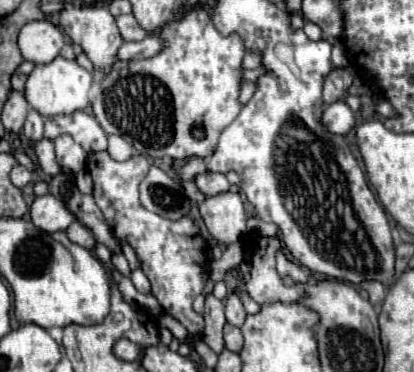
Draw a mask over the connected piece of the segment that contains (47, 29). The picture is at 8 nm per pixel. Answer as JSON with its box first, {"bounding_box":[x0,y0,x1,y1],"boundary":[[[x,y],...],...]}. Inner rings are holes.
{"bounding_box":[19,20,63,64],"boundary":[[[35,20],[21,28],[19,50],[25,60],[33,64],[47,64],[59,56],[63,48],[63,34],[47,20]]]}

